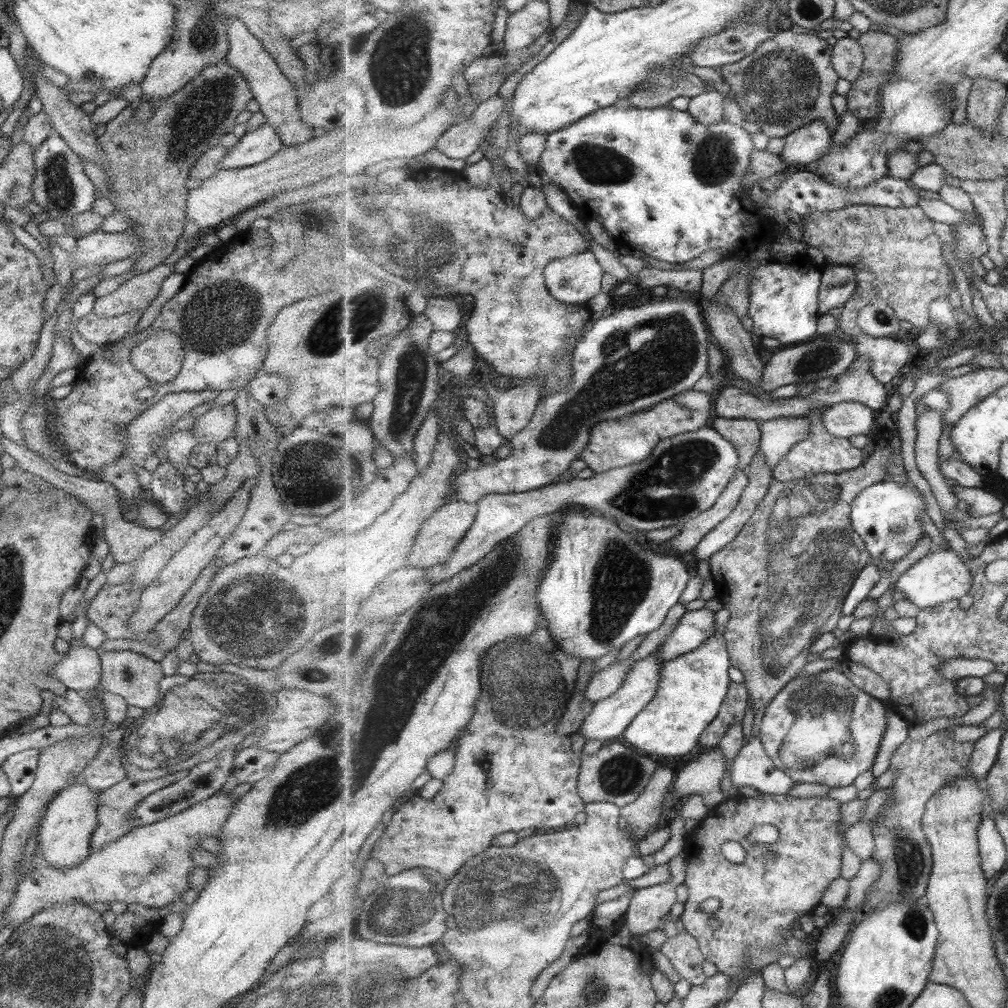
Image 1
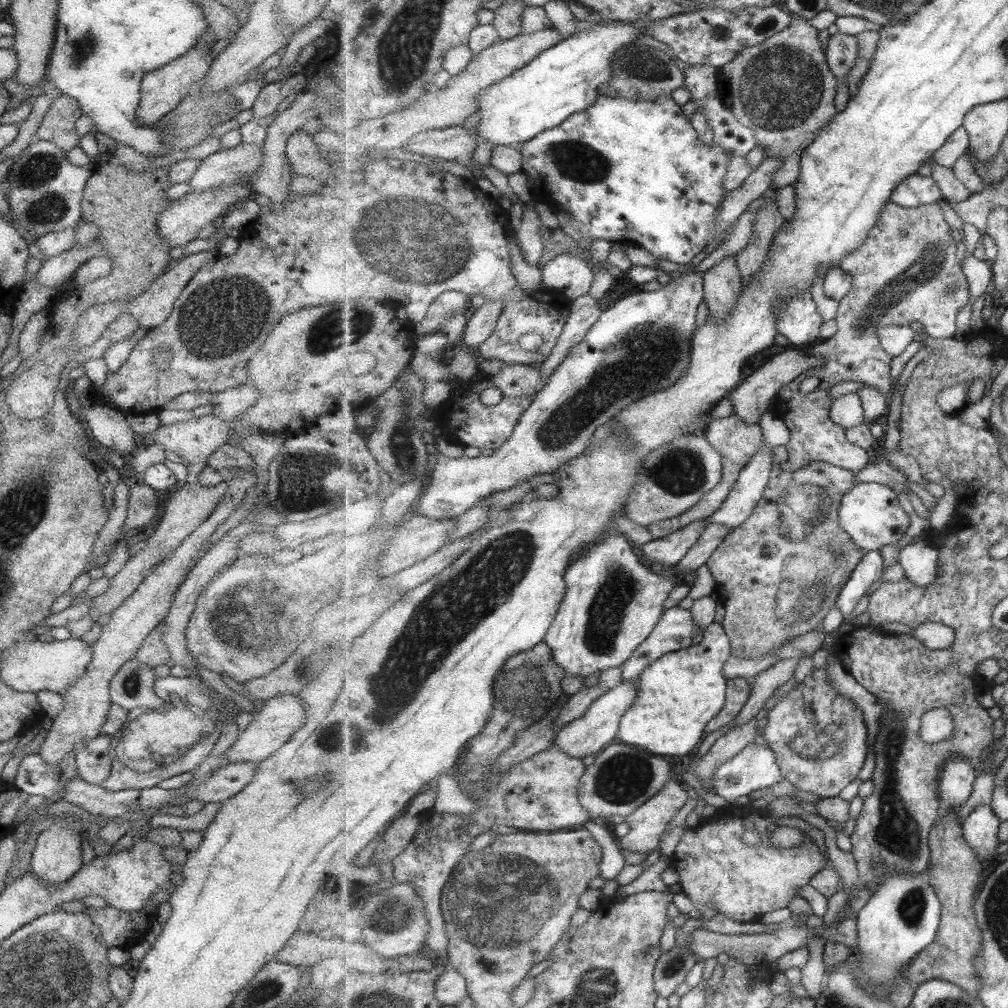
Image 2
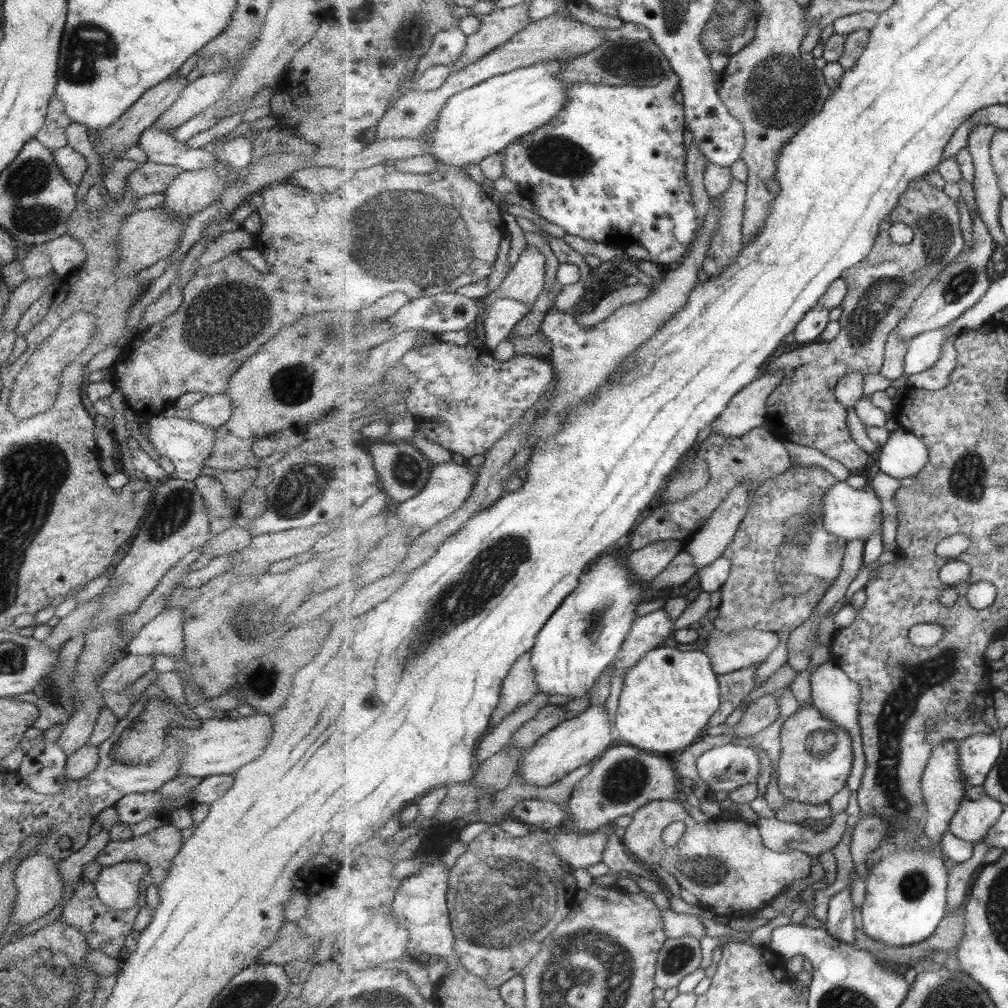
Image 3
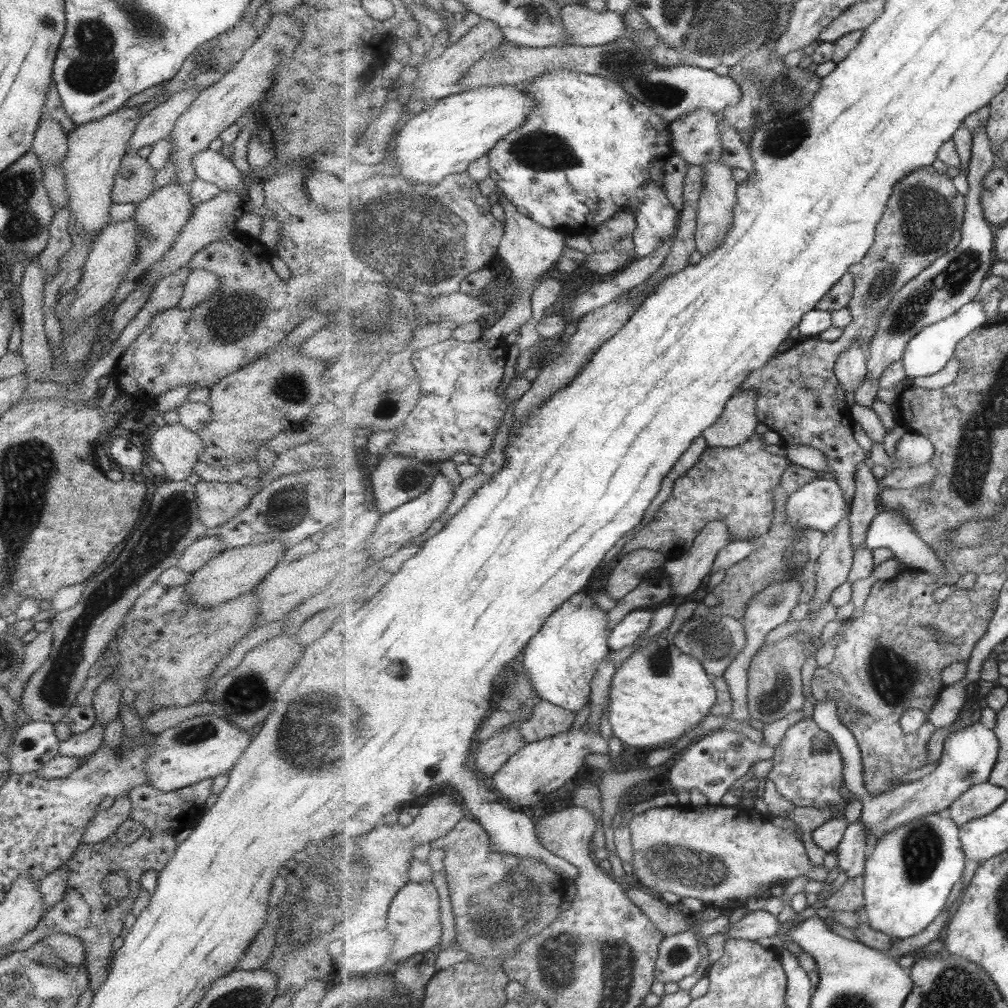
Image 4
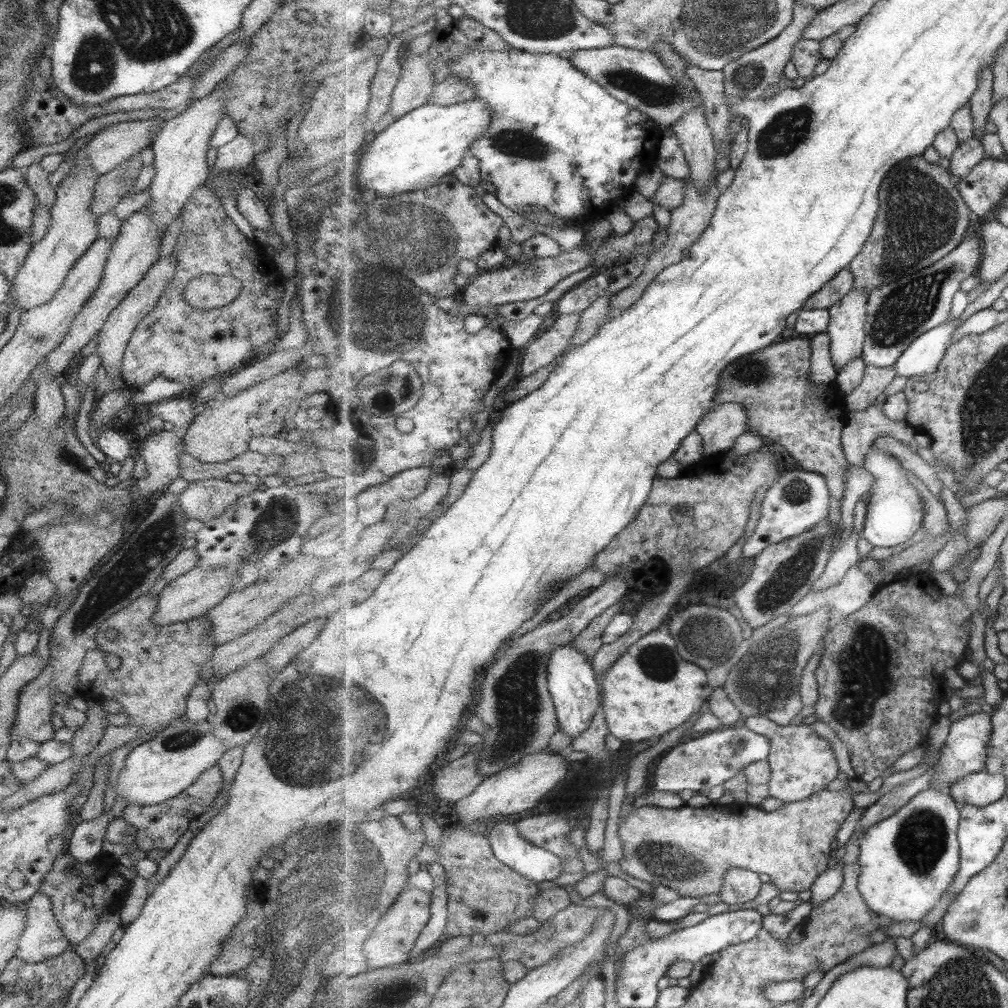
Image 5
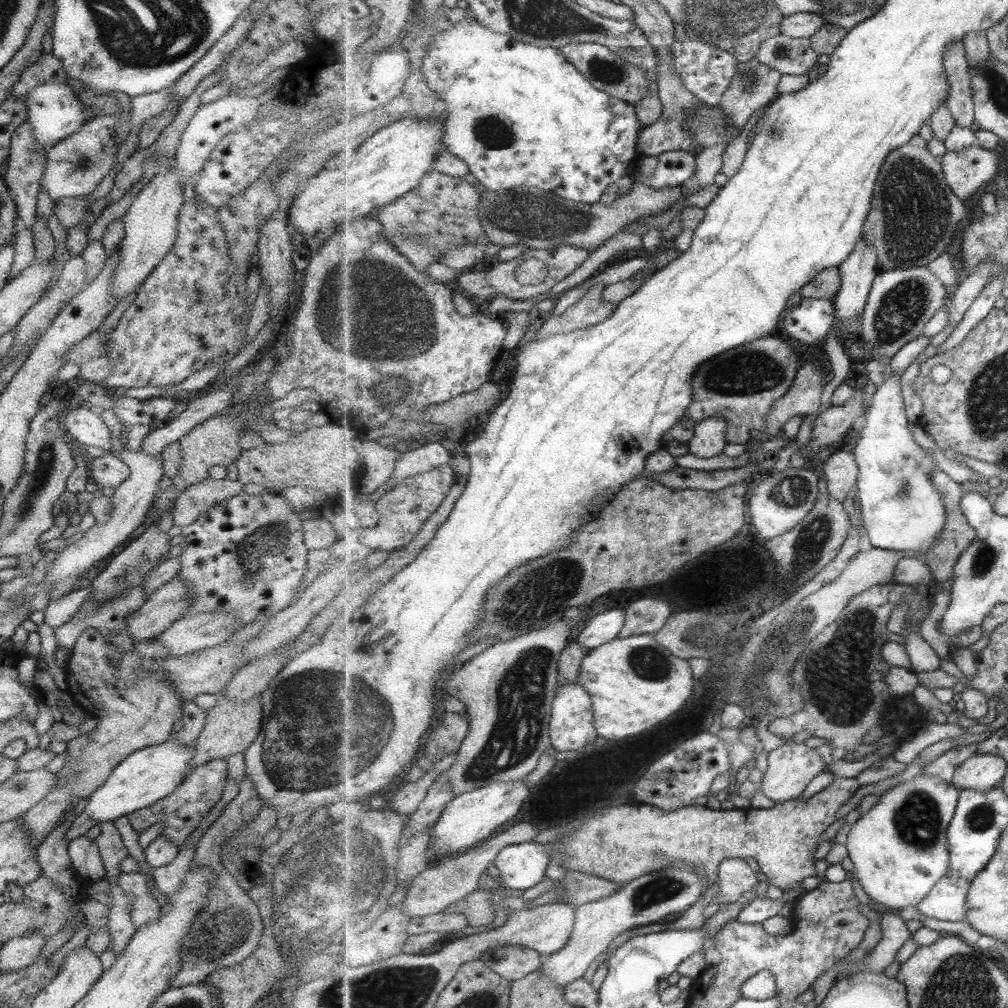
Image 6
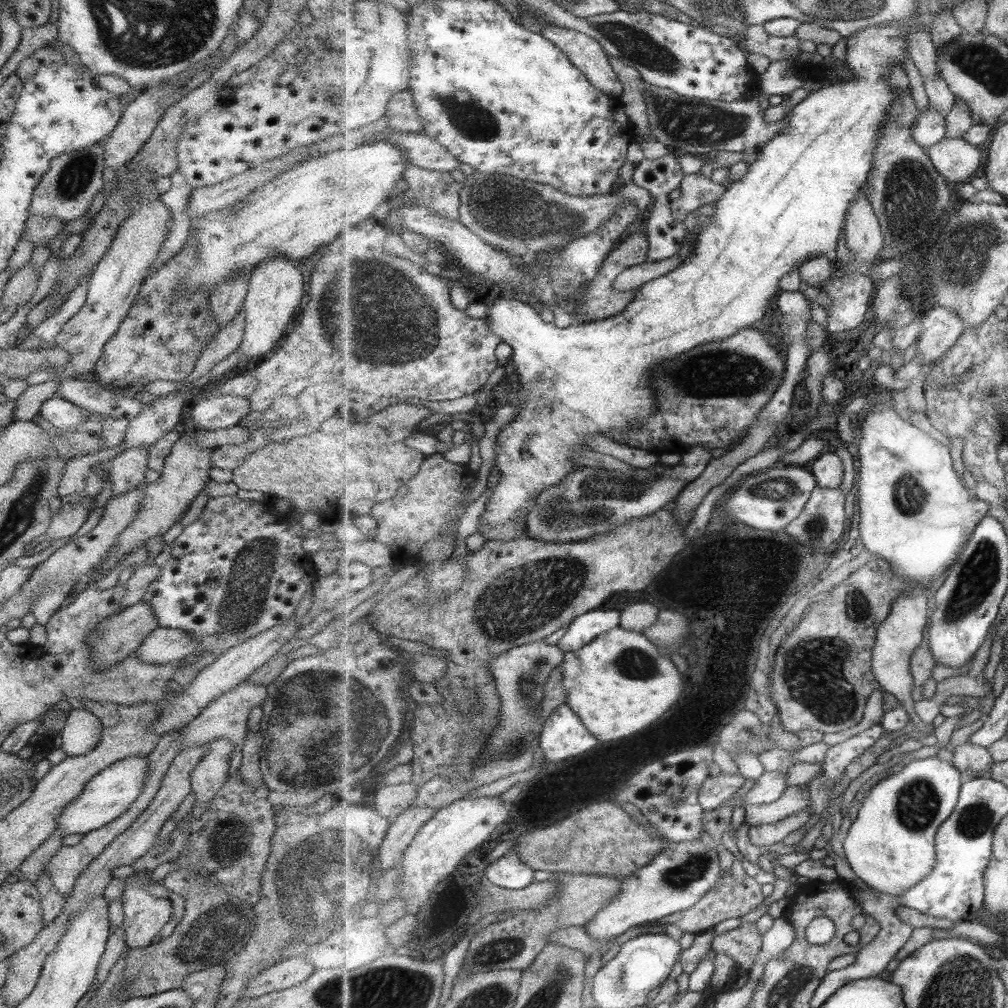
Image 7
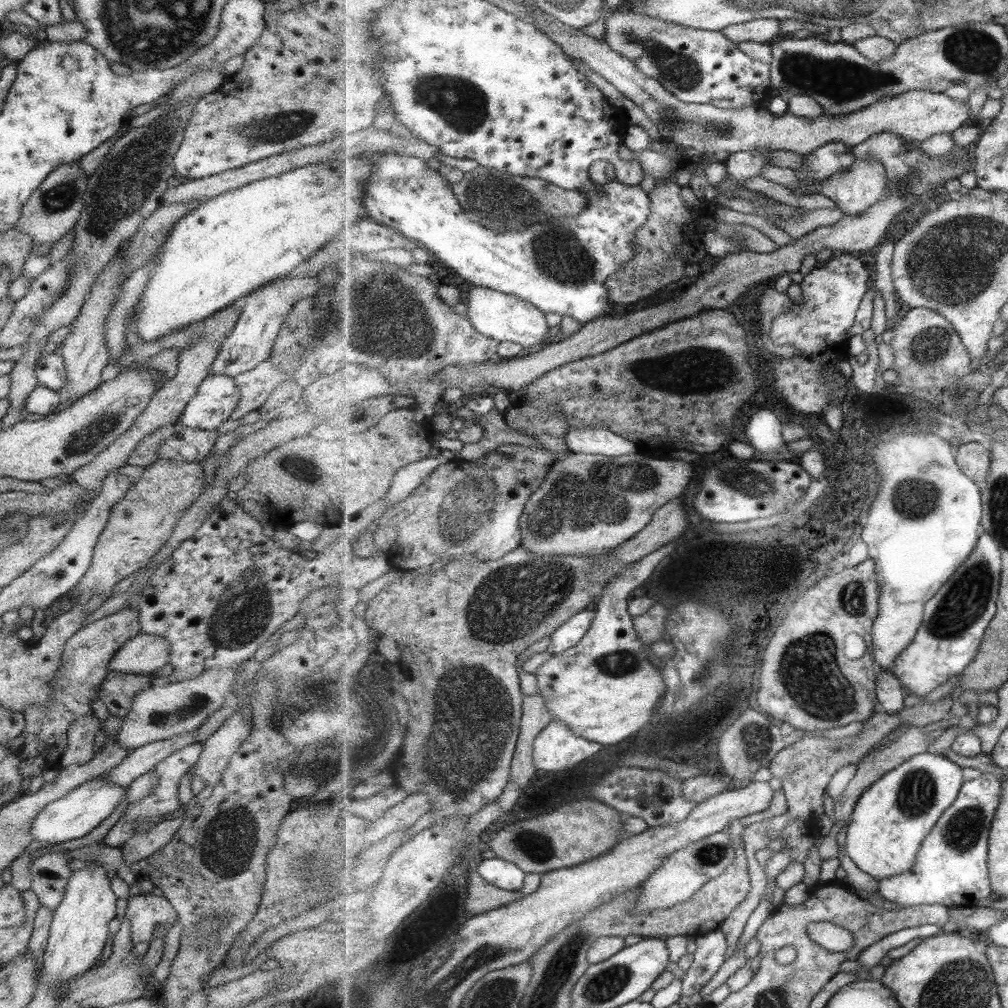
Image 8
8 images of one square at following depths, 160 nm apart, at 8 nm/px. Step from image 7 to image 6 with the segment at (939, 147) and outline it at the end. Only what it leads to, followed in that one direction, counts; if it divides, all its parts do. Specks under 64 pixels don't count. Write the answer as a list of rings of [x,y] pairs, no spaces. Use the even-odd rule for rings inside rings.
[[[978,144],[969,146],[961,153],[947,152],[941,164],[949,187],[961,201],[971,200],[987,189],[991,180],[995,180],[995,154]]]

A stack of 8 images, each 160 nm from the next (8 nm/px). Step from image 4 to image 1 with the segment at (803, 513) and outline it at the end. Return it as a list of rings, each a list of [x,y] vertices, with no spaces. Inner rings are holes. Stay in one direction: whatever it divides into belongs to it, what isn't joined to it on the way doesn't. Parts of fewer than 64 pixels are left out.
[[[885,480],[860,492],[852,504],[852,525],[863,537],[872,558],[885,561],[887,567],[905,558],[925,534],[921,514],[927,514],[927,502],[921,490]]]

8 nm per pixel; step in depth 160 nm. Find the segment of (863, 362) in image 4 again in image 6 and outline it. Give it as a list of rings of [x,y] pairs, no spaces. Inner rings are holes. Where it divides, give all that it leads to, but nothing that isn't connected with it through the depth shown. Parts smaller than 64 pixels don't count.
[[[865,234],[853,254],[841,265],[842,288],[833,301],[836,308],[837,329],[847,343],[847,334],[839,328],[839,322],[848,318],[862,318],[868,304],[869,294],[880,272],[880,264],[874,246],[868,244]]]

